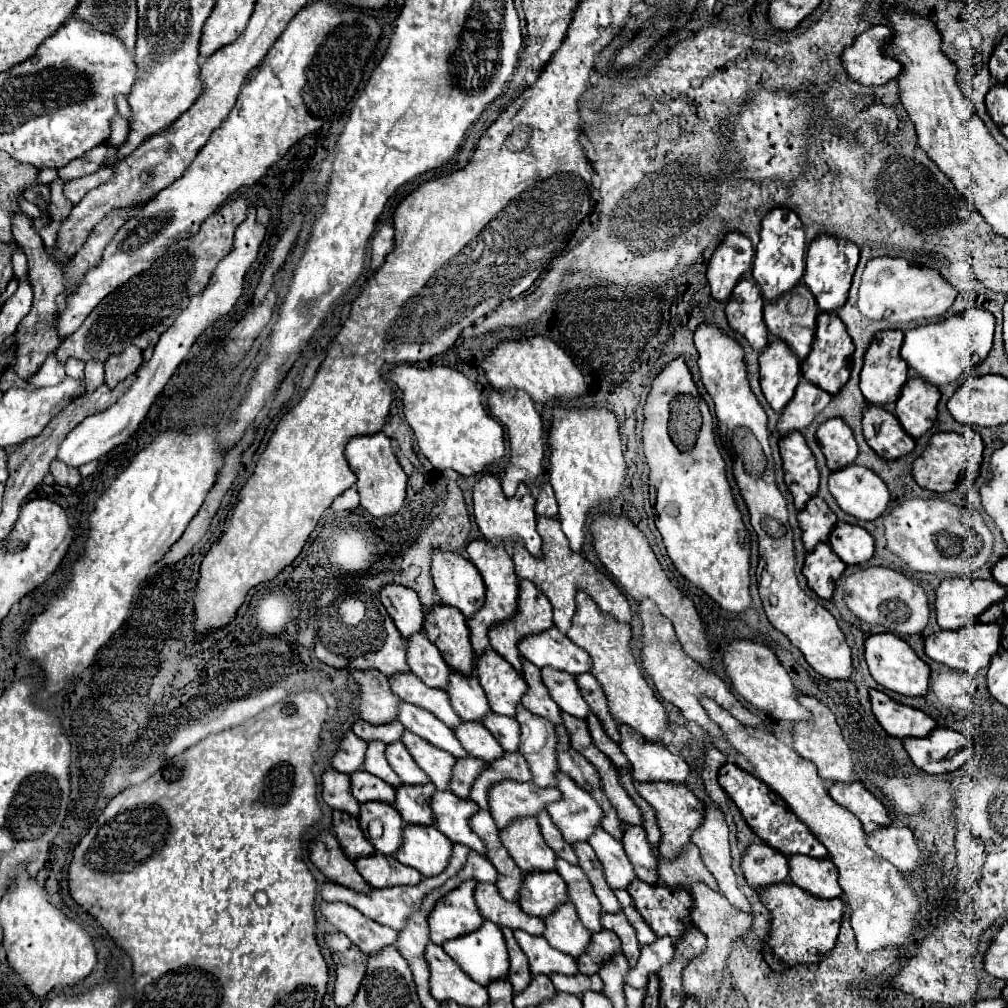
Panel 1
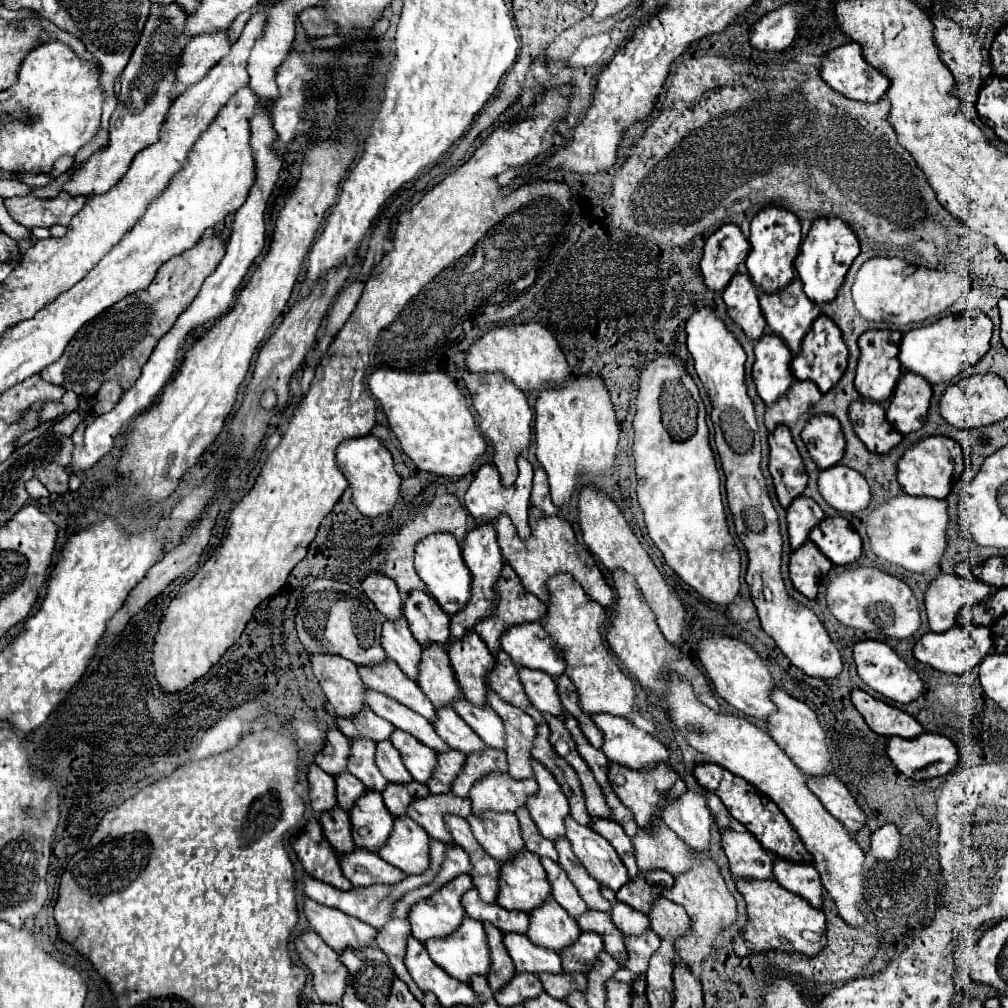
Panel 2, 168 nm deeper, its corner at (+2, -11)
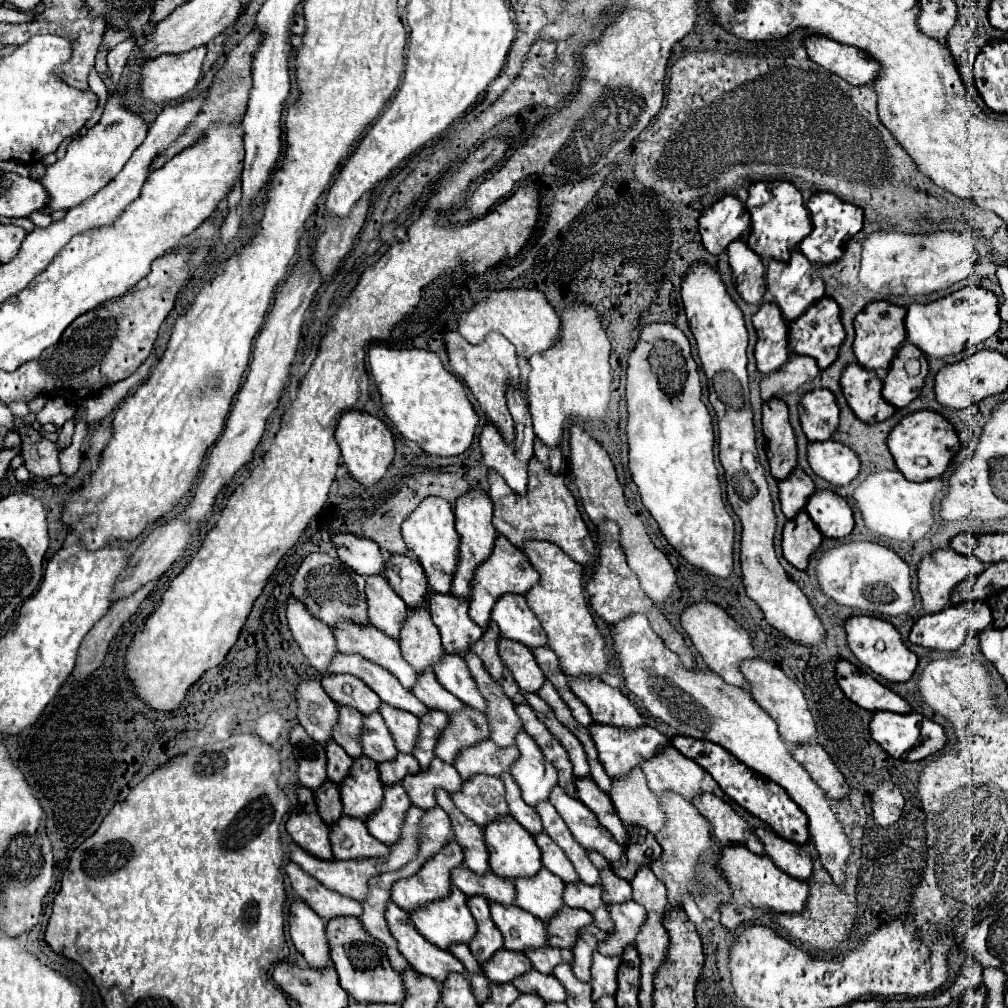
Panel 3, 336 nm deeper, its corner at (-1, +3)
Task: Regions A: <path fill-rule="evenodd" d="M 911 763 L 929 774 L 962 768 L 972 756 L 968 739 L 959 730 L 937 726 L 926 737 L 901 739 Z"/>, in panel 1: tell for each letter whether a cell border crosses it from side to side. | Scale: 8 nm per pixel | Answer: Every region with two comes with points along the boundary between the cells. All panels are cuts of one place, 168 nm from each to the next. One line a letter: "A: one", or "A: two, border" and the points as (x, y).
A: one

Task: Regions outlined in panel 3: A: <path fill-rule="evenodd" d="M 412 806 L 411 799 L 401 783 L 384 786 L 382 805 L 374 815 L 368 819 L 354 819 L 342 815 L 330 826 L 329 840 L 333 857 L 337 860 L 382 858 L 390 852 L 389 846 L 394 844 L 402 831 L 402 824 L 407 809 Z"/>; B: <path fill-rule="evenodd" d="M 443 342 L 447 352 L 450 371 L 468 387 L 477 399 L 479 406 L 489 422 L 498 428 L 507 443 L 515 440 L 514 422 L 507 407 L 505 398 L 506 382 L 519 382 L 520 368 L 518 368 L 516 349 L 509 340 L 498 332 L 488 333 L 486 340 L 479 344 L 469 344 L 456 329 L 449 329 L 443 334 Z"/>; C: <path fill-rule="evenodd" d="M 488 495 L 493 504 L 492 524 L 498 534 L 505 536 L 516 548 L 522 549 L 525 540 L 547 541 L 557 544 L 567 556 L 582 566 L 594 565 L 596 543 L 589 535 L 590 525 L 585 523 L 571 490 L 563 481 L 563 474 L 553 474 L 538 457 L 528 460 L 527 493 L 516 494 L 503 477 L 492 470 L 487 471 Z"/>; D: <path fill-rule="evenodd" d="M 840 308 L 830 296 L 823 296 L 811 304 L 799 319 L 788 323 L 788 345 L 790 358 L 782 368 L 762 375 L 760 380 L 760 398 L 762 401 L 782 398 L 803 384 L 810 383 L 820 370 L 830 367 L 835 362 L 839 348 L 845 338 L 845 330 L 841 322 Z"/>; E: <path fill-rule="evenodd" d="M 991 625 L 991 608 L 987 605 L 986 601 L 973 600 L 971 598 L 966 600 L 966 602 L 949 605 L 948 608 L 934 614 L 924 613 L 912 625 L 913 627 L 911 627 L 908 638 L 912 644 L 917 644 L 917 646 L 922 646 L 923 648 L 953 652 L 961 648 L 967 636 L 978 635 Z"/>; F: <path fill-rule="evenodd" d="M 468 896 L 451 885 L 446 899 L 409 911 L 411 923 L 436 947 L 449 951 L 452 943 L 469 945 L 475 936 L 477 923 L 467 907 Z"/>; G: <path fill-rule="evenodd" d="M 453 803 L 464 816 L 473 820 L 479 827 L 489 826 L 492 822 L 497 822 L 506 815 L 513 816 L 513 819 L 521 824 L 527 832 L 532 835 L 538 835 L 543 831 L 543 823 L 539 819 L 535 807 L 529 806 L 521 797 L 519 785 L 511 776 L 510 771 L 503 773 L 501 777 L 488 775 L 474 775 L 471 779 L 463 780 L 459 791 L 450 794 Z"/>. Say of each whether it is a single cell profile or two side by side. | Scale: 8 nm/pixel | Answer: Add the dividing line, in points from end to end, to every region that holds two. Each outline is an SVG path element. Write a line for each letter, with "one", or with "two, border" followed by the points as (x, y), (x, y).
A: two, border (364, 819), (366, 829), (388, 846)
B: one
C: one
D: two, border (791, 352), (809, 355), (815, 360), (820, 369)
E: one
F: one
G: two, border (500, 777), (504, 786), (505, 801), (510, 814)

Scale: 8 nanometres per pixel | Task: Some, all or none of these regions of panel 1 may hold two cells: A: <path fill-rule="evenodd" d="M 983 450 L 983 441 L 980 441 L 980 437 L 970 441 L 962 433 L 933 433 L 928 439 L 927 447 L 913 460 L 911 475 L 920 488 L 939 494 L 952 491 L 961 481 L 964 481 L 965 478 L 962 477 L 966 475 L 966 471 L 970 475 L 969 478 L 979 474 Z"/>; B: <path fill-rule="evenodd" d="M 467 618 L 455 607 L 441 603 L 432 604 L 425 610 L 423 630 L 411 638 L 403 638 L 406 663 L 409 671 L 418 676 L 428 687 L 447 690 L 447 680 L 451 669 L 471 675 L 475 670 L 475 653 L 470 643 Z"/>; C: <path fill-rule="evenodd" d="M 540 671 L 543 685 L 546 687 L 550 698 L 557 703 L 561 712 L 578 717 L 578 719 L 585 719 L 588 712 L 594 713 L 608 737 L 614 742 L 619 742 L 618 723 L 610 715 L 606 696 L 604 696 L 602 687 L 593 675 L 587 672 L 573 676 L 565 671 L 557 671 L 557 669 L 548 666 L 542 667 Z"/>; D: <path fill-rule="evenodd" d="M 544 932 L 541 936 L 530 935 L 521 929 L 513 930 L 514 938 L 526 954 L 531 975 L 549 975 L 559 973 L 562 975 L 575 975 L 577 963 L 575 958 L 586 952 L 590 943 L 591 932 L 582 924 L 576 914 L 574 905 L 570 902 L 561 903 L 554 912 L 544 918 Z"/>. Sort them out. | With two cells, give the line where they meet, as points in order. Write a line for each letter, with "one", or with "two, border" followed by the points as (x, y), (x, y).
A: one
B: two, border (423, 630), (426, 637), (437, 648), (443, 660), (451, 668)
C: two, border (575, 676), (577, 689), (590, 711)
D: two, border (541, 935), (552, 946), (570, 954), (574, 958)

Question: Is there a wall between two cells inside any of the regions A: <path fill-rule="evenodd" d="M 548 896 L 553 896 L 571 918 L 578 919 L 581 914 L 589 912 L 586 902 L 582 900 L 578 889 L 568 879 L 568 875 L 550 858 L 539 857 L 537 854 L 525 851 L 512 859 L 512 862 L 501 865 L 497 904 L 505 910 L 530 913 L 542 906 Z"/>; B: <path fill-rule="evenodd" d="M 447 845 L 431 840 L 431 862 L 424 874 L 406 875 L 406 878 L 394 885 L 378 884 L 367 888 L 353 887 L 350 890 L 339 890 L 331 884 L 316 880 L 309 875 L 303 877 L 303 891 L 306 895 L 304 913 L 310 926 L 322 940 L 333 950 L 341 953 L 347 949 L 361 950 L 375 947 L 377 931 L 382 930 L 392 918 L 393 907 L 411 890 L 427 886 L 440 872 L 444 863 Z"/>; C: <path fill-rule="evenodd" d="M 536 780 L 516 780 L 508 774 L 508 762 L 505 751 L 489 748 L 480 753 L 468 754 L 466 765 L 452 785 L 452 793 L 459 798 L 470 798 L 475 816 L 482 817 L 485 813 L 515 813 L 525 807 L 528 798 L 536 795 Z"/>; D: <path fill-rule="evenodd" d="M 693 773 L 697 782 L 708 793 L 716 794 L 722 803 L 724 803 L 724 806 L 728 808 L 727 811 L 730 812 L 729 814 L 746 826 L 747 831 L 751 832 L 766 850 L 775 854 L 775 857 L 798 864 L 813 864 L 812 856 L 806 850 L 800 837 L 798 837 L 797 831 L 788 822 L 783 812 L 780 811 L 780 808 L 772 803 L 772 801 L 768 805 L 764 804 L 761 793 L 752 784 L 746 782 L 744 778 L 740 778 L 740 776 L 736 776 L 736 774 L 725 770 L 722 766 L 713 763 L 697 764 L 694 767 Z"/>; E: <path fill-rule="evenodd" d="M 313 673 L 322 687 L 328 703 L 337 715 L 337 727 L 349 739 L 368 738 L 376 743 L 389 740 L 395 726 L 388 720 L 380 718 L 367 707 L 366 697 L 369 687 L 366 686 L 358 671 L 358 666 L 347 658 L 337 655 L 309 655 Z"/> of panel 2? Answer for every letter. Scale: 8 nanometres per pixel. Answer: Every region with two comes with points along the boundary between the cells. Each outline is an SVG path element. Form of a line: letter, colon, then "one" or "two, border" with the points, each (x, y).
A: two, border (541, 857), (541, 866), (549, 883), (551, 895)
B: two, border (306, 897), (310, 897), (324, 905), (341, 909), (349, 915), (368, 923), (377, 930)
C: two, border (507, 773), (493, 772), (482, 777), (470, 789), (469, 797)
D: one
E: two, border (367, 707), (352, 717), (337, 717)

